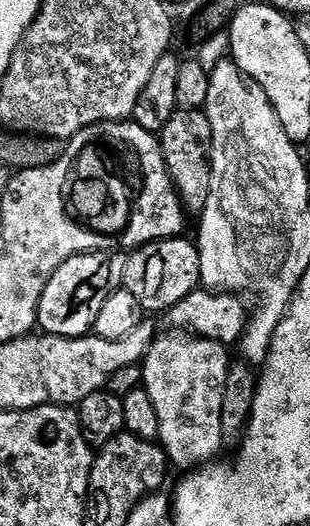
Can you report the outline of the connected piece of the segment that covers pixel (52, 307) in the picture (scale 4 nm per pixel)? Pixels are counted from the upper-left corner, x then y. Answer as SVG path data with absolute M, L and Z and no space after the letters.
M92 251L82 253L57 267L45 283L45 291L41 295L39 304L38 328L44 334L52 337L85 337L88 336L95 328L95 316L99 314L99 305L75 305L75 300L79 297L79 292L86 285L92 285L93 288L99 289L107 281L107 276L111 273L111 265L107 262L108 254L103 251Z

